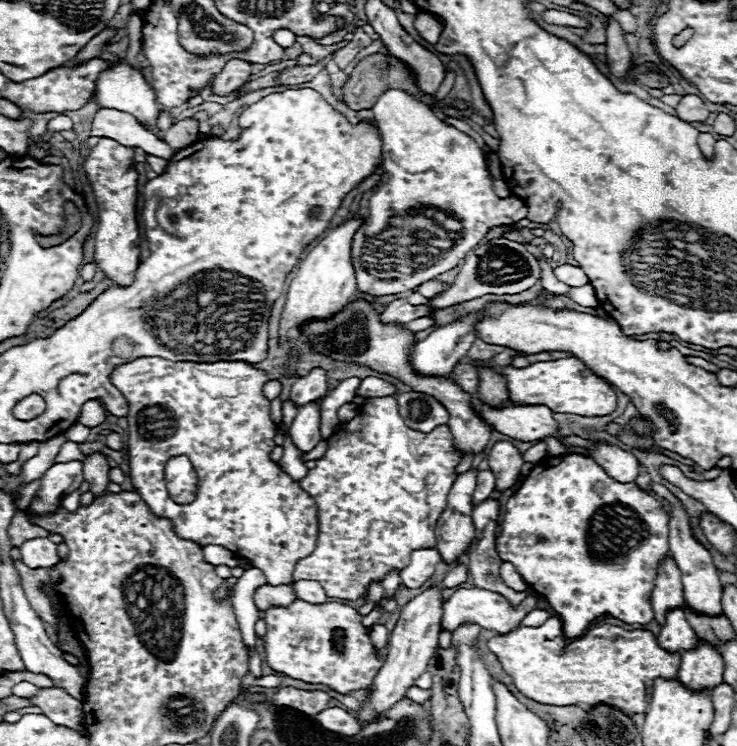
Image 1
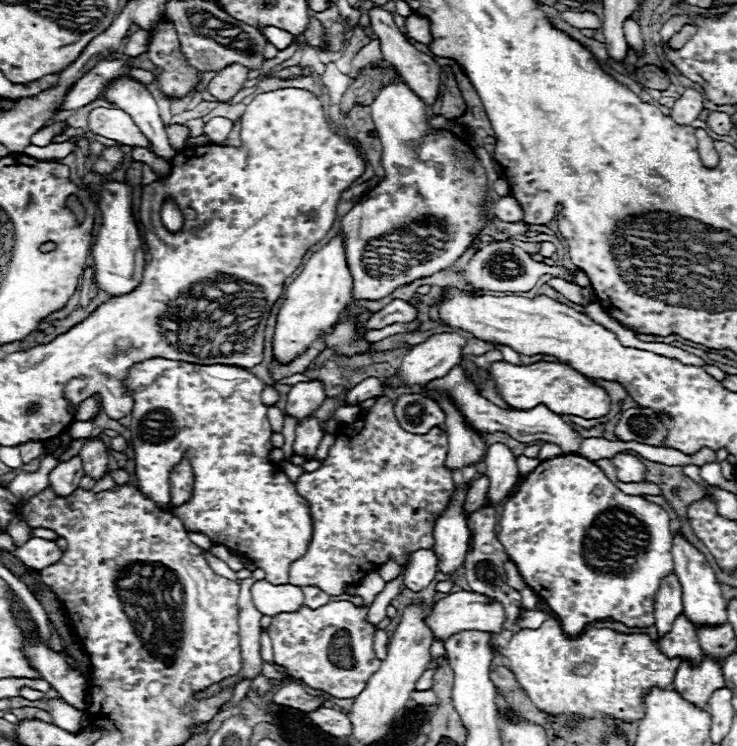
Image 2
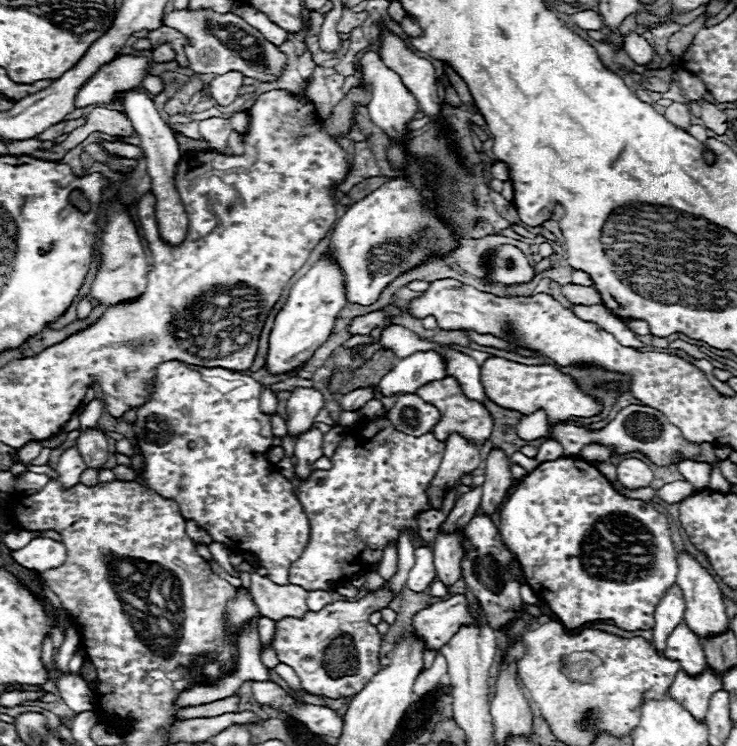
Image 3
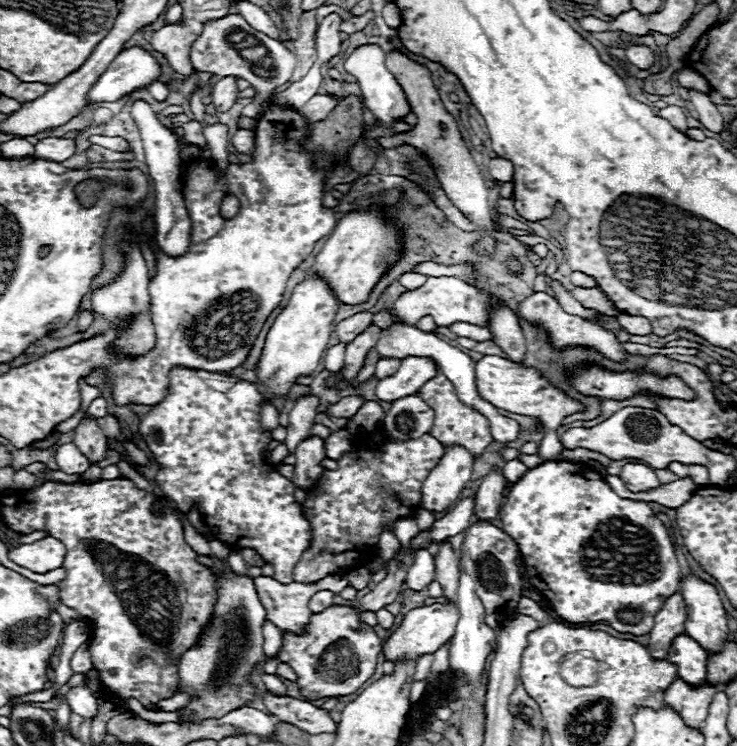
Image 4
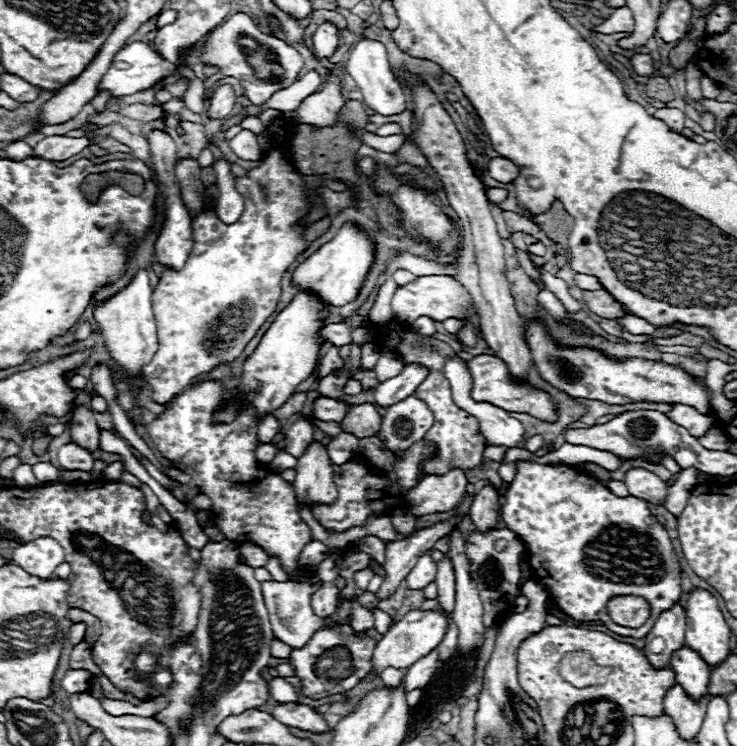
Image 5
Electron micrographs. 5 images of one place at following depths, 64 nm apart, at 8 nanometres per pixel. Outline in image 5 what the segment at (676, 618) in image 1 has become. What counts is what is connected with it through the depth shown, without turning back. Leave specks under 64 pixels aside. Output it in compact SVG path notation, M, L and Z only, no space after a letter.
M684 646L682 650L676 650L670 660L670 668L674 668L676 682L694 696L694 700L702 700L702 696L708 694L708 682L710 682L710 670L704 664L704 660Z

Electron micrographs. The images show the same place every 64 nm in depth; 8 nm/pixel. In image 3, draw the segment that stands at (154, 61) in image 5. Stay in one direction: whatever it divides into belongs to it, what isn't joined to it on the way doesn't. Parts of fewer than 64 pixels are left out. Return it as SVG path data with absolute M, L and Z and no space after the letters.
M120 54L110 64L104 64L80 90L76 106L114 102L122 92L138 88L150 74L150 60L136 54Z

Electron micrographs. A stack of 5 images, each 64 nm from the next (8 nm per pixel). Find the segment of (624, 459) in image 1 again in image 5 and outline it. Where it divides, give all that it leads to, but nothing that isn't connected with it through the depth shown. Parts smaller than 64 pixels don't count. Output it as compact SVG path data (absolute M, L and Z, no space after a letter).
M642 468L628 470L624 484L628 486L632 496L642 498L650 504L664 504L664 500L668 496L668 484L662 482L656 474L642 470Z

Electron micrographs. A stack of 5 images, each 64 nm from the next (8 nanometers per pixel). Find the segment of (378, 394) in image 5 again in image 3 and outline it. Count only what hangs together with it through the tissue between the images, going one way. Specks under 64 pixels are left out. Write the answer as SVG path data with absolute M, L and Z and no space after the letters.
M416 352L402 358L380 382L378 392L382 396L414 394L422 384L440 380L446 376L446 364L436 352Z

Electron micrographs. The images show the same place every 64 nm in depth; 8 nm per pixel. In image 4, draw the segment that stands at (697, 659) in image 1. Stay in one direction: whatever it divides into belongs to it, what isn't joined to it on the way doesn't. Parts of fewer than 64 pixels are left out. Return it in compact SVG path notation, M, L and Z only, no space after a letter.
M678 678L666 690L664 702L670 704L670 708L674 708L674 712L678 712L678 716L682 716L686 724L690 724L690 728L702 728L708 714L708 706L716 692L718 688L710 686L708 682L702 688L692 688Z

